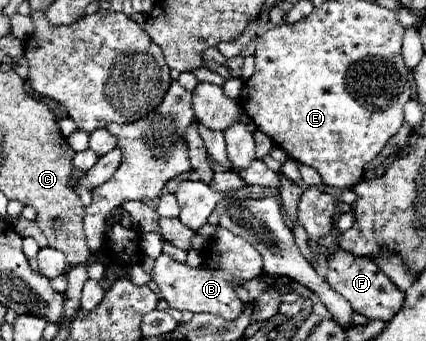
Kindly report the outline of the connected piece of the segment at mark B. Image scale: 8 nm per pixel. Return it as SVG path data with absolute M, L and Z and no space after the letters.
M219 233L213 237L207 249L203 249L203 265L193 269L189 265L171 265L171 257L159 255L155 259L151 279L157 283L163 299L171 309L191 311L191 313L215 313L223 319L235 319L243 312L245 304L233 291L233 285L241 285L247 279L253 279L263 273L263 259L249 241L233 235Z

